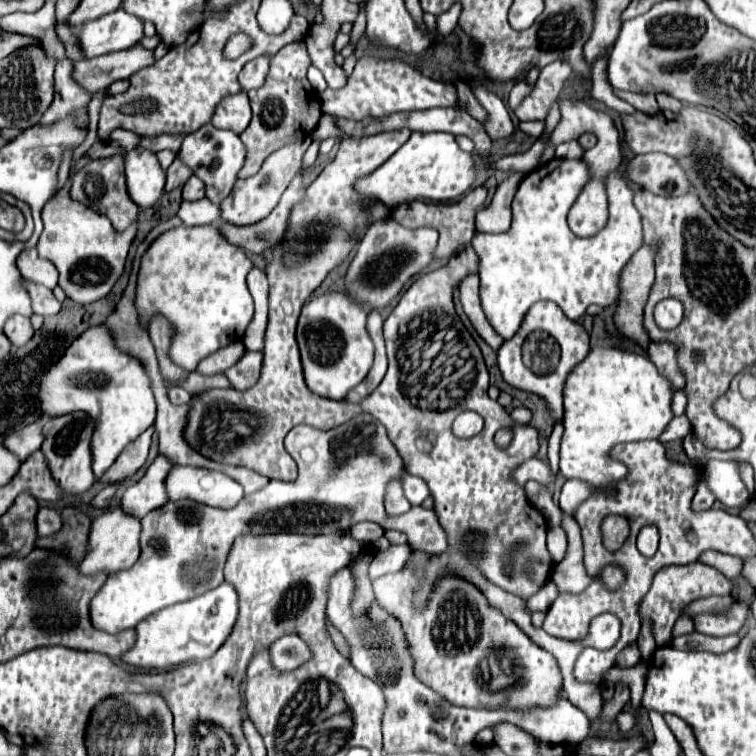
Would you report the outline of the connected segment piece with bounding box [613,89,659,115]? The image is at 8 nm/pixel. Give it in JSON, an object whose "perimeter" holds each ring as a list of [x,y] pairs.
{"perimeter":[[[613,89],[613,93],[619,97],[619,99],[623,99],[623,101],[627,101],[627,103],[631,103],[635,109],[639,109],[639,111],[645,111],[645,113],[649,113],[649,115],[655,115],[657,111],[659,111],[659,107],[657,107],[657,101],[655,101],[655,95],[641,95],[641,93],[631,93],[631,91],[619,91],[619,89]]]}

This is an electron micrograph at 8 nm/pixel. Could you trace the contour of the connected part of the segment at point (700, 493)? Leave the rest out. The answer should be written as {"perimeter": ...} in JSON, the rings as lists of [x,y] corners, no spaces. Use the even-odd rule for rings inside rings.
{"perimeter":[[[699,479],[697,493],[695,493],[695,497],[693,497],[693,509],[695,509],[695,511],[707,511],[707,509],[713,505],[713,501],[716,501],[716,498],[713,497],[711,491],[707,489],[705,481]]]}

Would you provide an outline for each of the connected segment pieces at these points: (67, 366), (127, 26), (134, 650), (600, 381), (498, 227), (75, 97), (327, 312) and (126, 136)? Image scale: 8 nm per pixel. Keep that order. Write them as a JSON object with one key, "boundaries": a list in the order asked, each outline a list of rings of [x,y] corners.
{"boundaries":[[[[105,325],[89,327],[65,349],[59,361],[49,367],[39,385],[41,417],[59,417],[85,411],[93,417],[95,433],[91,437],[93,473],[99,479],[119,457],[127,443],[137,439],[155,421],[155,399],[143,365],[121,353],[109,337]]],[[[117,9],[103,19],[85,23],[75,35],[87,59],[123,51],[143,39],[143,21],[135,15]]],[[[229,583],[219,585],[215,591],[209,591],[207,595],[157,611],[155,615],[149,615],[135,627],[135,645],[121,655],[121,661],[139,669],[169,669],[181,663],[207,659],[229,637],[235,625],[237,611],[237,595]]],[[[613,347],[591,349],[591,355],[569,373],[563,387],[565,433],[559,471],[567,479],[581,479],[593,487],[623,479],[627,469],[609,459],[611,447],[627,441],[657,439],[673,419],[671,397],[671,385],[647,357]]],[[[511,173],[495,191],[491,203],[477,213],[477,229],[489,233],[503,233],[511,225],[511,201],[517,193],[523,175]]],[[[63,59],[55,67],[55,99],[51,107],[45,111],[41,123],[55,123],[67,113],[81,111],[81,125],[85,125],[87,113],[83,107],[91,101],[91,95],[87,91],[81,91],[81,87],[71,79],[71,59]]],[[[323,293],[309,299],[299,317],[297,343],[303,359],[305,385],[321,397],[343,399],[347,391],[359,385],[373,363],[373,341],[365,329],[367,313],[345,293]]],[[[119,129],[119,131],[115,131],[115,135],[111,135],[111,141],[119,141],[119,145],[121,145],[125,151],[131,151],[131,149],[137,145],[139,137],[133,135],[131,131]]]]}

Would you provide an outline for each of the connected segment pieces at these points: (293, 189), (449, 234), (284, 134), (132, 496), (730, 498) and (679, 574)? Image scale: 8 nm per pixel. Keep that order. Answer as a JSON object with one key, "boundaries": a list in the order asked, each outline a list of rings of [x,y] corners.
{"boundaries":[[[[297,175],[291,185],[285,189],[279,205],[273,209],[273,213],[263,219],[261,223],[255,223],[251,227],[231,227],[227,223],[221,223],[223,235],[235,243],[237,247],[249,251],[249,253],[263,253],[267,255],[275,243],[279,243],[283,231],[287,231],[287,215],[291,211],[291,205],[295,205],[299,199],[303,199],[305,185],[301,183],[301,175]]],[[[475,187],[459,201],[451,203],[431,203],[431,201],[411,201],[391,211],[391,215],[401,221],[405,227],[435,227],[439,229],[439,245],[435,249],[435,257],[451,257],[453,251],[459,253],[465,245],[471,243],[471,237],[475,235],[475,211],[485,203],[487,199],[487,187]]],[[[303,41],[289,43],[287,47],[283,47],[279,53],[271,57],[271,67],[269,67],[265,87],[259,91],[249,91],[253,119],[249,127],[239,135],[243,145],[247,147],[247,159],[243,169],[239,171],[239,177],[255,175],[261,169],[263,161],[273,151],[285,147],[293,137],[313,133],[313,129],[317,127],[321,119],[321,103],[319,103],[319,95],[307,81],[309,67],[311,67],[311,61],[309,61],[305,43]]],[[[157,455],[157,459],[149,465],[143,479],[125,489],[119,507],[123,507],[123,511],[135,519],[141,519],[149,511],[161,507],[167,501],[167,491],[163,481],[171,467],[173,465],[163,455]]],[[[707,461],[705,481],[717,501],[721,501],[725,507],[741,507],[751,499],[745,483],[739,477],[737,461]]],[[[699,561],[691,563],[691,565],[671,565],[661,569],[651,585],[651,591],[645,595],[639,613],[641,617],[651,617],[653,619],[653,633],[655,633],[655,641],[657,645],[665,645],[671,639],[671,629],[675,625],[675,621],[679,619],[681,611],[685,605],[689,605],[695,599],[703,599],[703,597],[711,597],[711,595],[731,595],[735,583],[731,579],[727,579],[723,573],[719,573],[713,567],[707,567]]]]}

